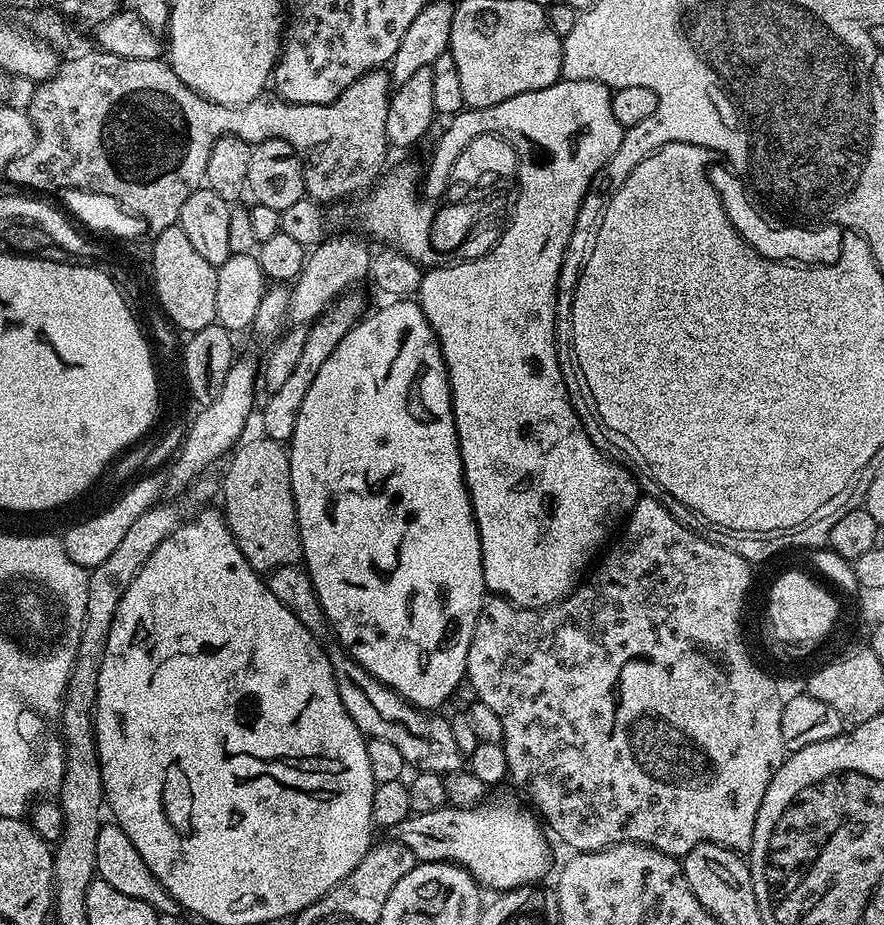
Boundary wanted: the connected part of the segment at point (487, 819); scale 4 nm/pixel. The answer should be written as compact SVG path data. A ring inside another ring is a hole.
M508 802L488 803L470 808L458 808L452 804L434 811L415 813L390 828L388 834L391 839L409 846L419 863L457 864L471 873L481 887L492 888L494 892L512 891L539 883L552 862L549 837L546 834L544 836L541 823L530 810L529 813Z

